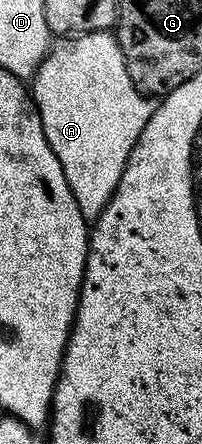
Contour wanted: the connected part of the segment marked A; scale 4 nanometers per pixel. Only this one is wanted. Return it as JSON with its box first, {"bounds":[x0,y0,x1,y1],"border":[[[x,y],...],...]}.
{"bounds":[31,30,154,185],"border":[[[112,30],[65,37],[58,43],[61,44],[54,46],[42,61],[33,87],[31,83],[33,103],[41,118],[47,145],[51,145],[51,153],[59,157],[59,165],[63,165],[69,183],[116,185],[119,177],[123,177],[131,149],[135,149],[139,141],[139,133],[143,133],[147,121],[151,121],[154,100],[133,88]]]}

